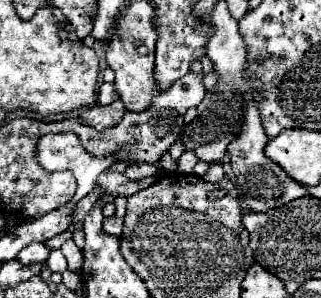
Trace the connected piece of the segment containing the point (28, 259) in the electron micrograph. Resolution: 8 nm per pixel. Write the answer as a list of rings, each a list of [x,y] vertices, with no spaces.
[[[31,243],[25,249],[21,249],[21,253],[17,255],[17,259],[23,265],[33,265],[33,263],[45,263],[49,257],[49,249],[45,247],[45,243]]]

